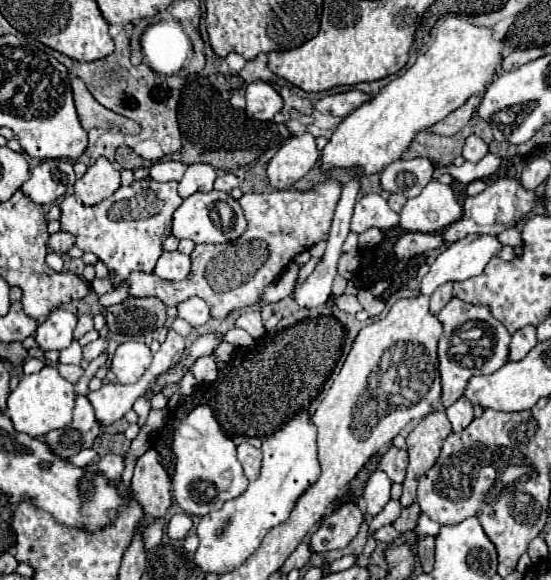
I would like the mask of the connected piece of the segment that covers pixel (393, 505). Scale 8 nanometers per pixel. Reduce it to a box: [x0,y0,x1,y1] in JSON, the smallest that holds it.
[369,499,401,535]

